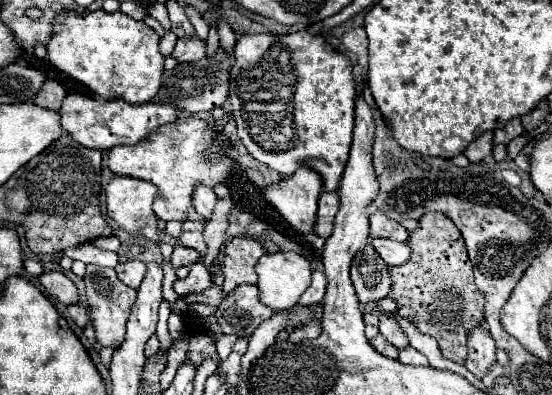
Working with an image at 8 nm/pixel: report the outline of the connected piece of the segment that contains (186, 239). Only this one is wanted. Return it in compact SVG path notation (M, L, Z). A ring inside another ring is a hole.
M183 222L183 232L179 236L179 244L185 248L193 248L203 258L207 254L207 246L203 240L203 224L201 222Z

